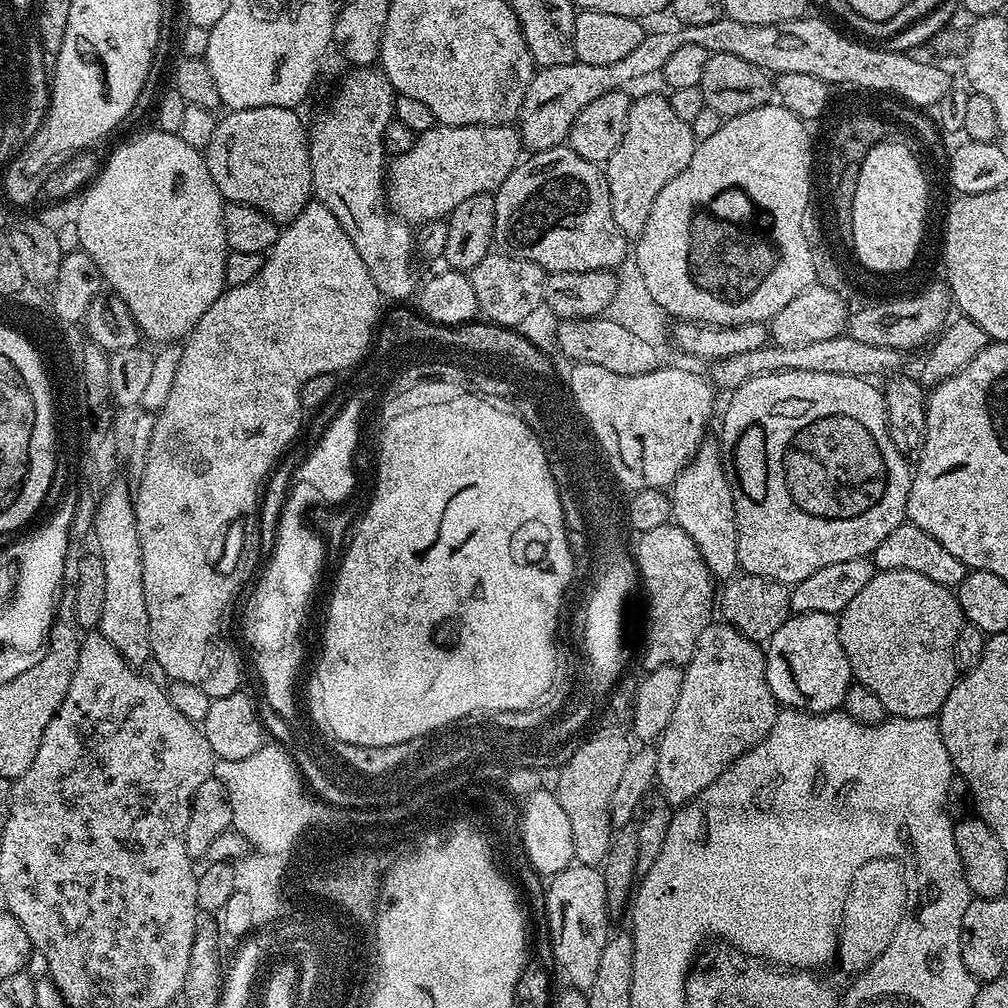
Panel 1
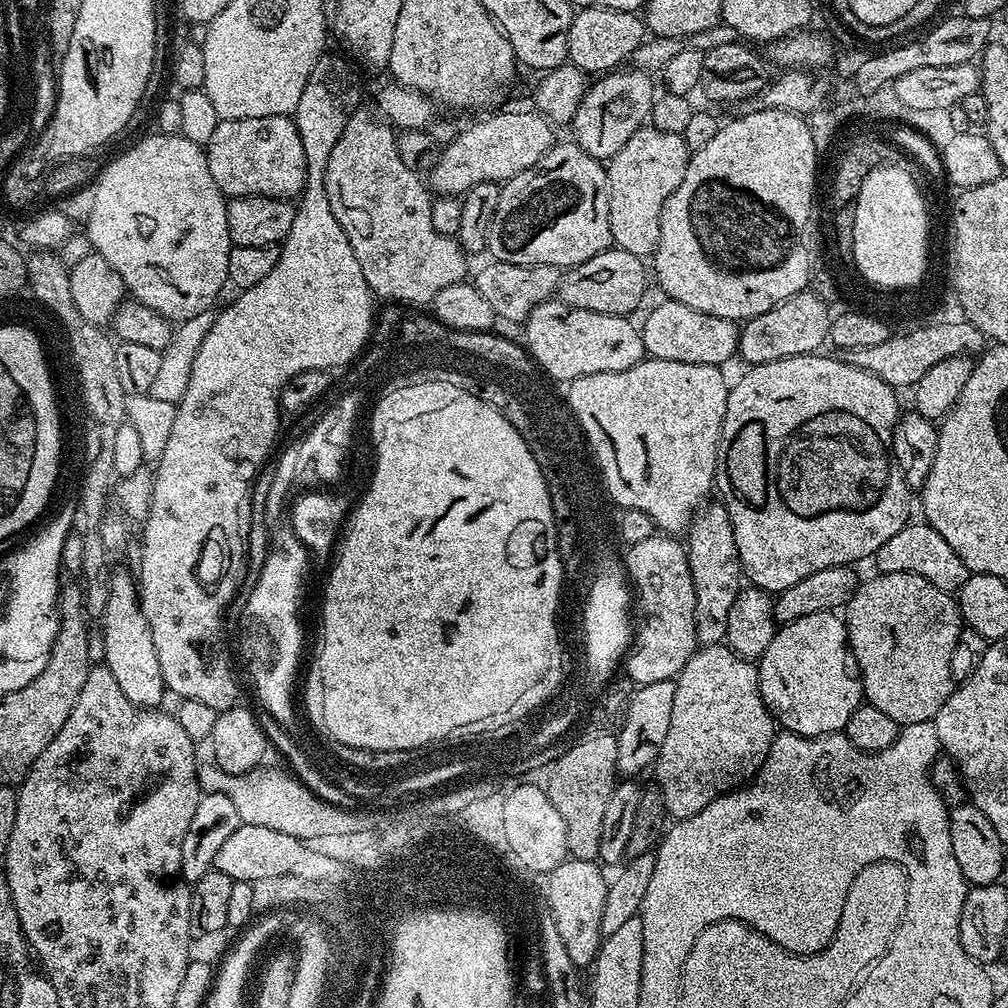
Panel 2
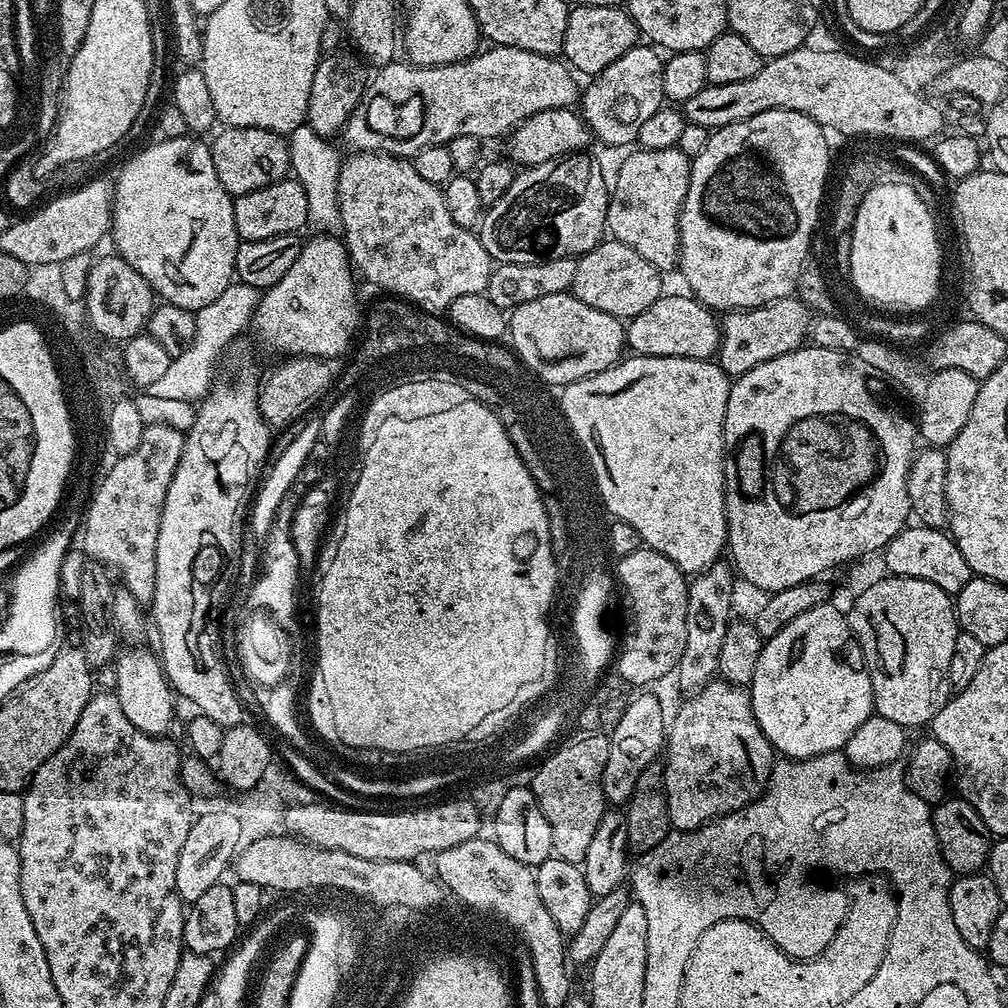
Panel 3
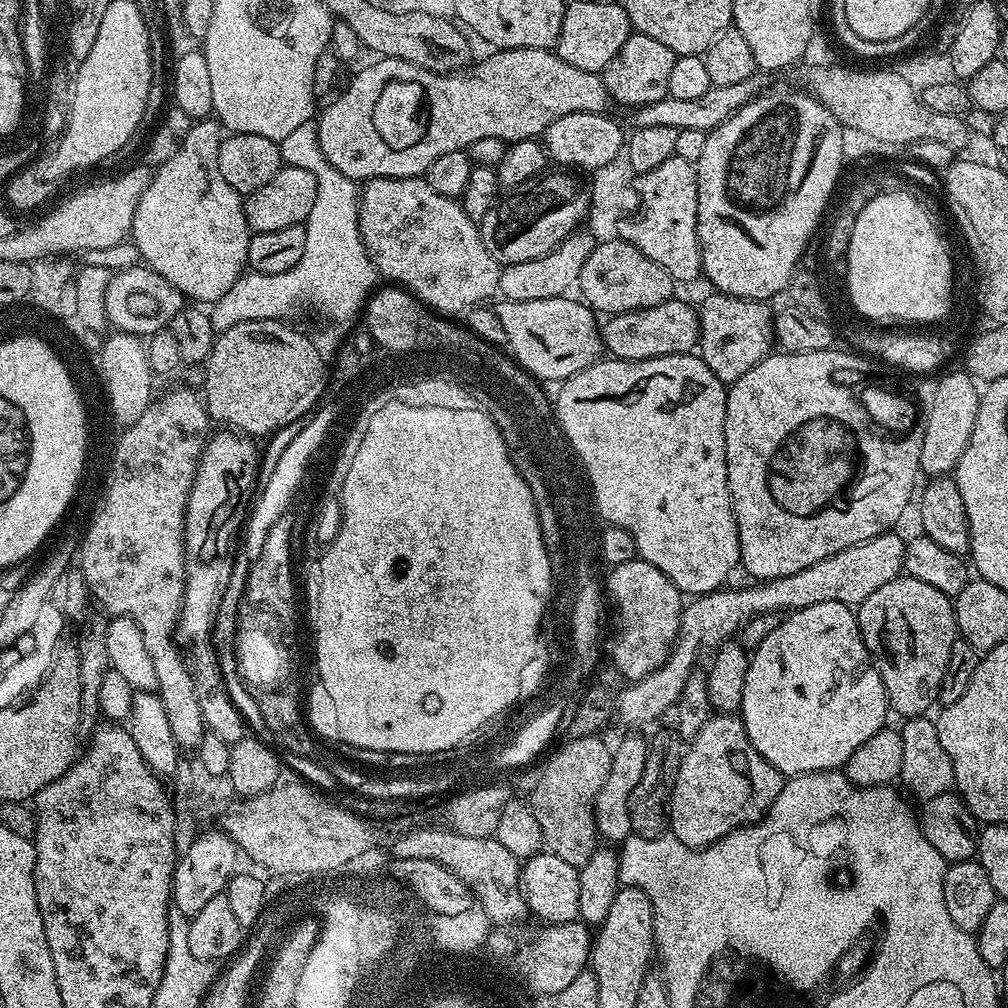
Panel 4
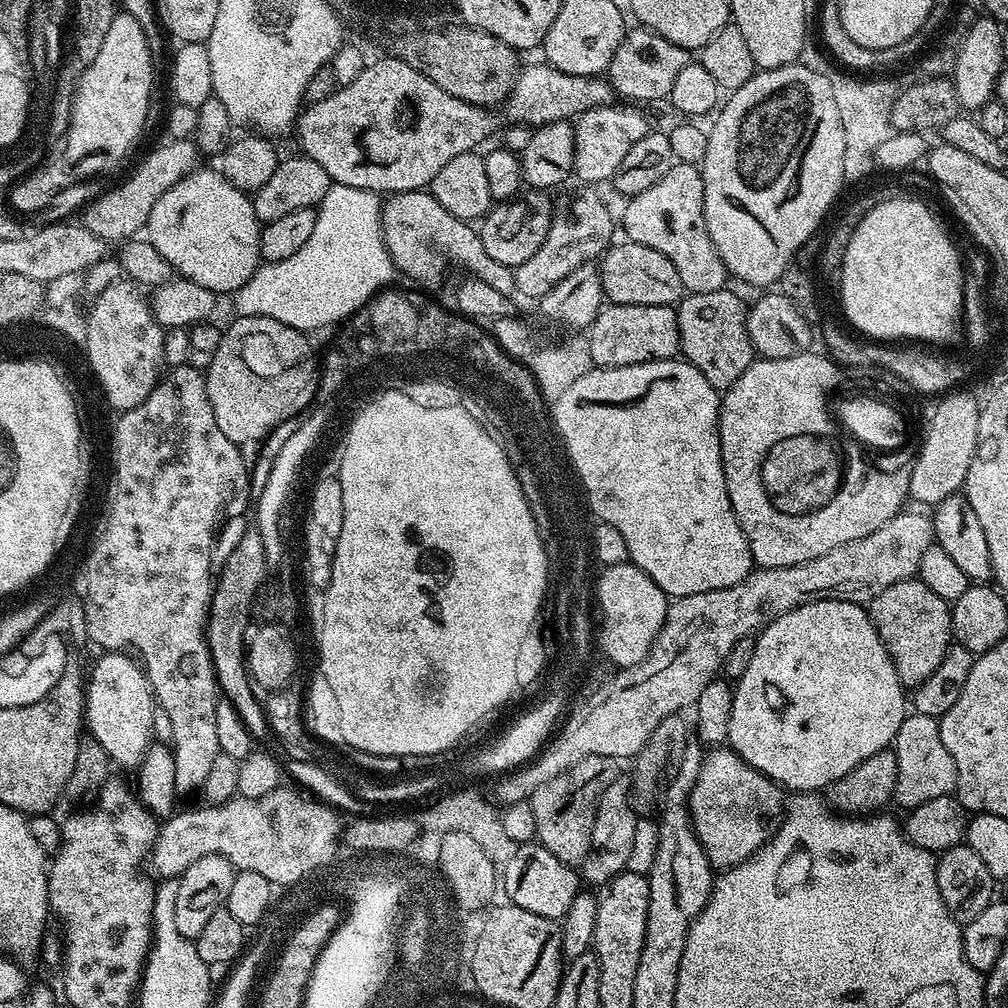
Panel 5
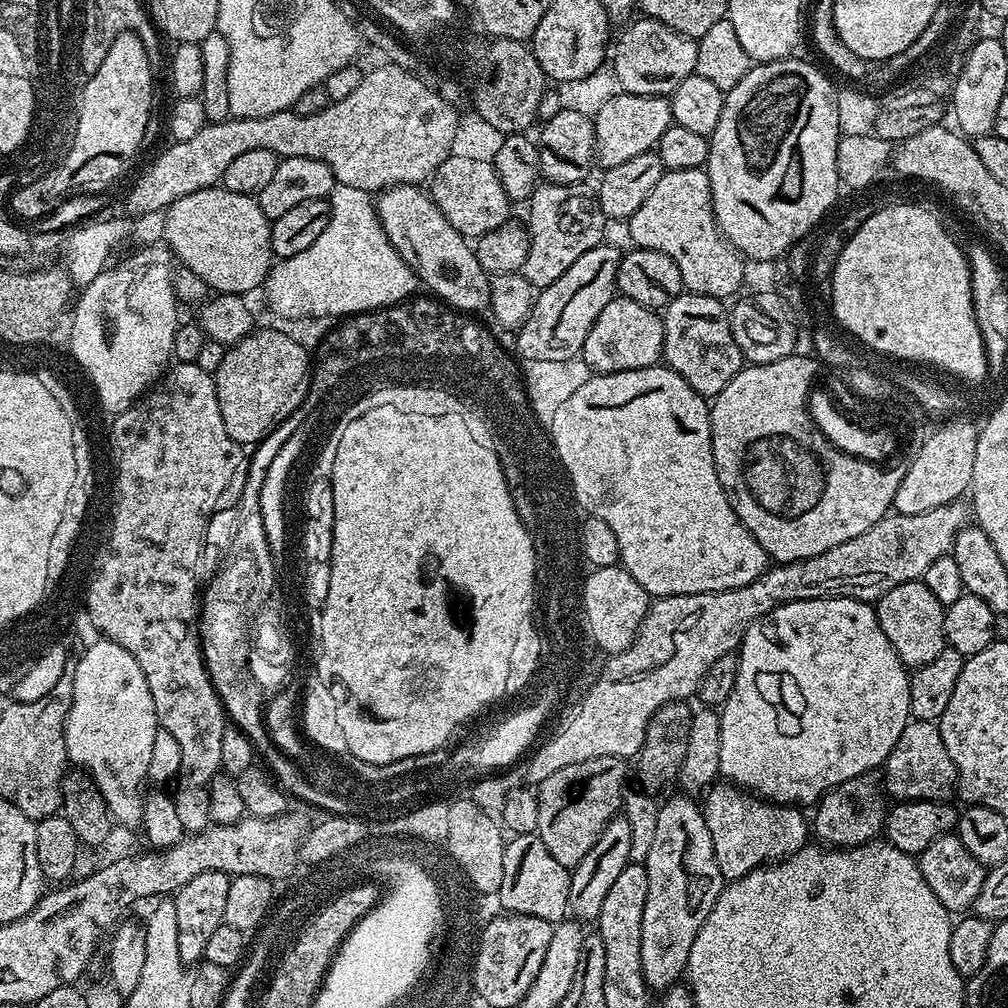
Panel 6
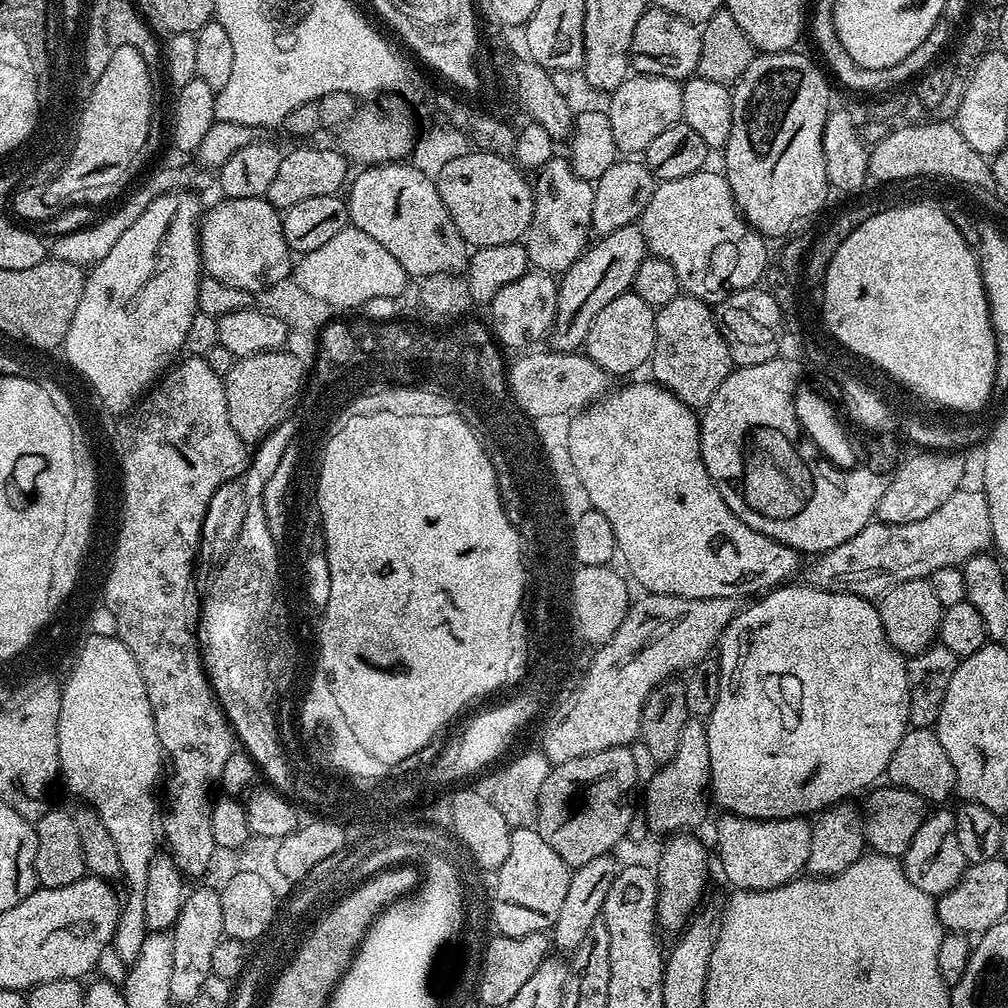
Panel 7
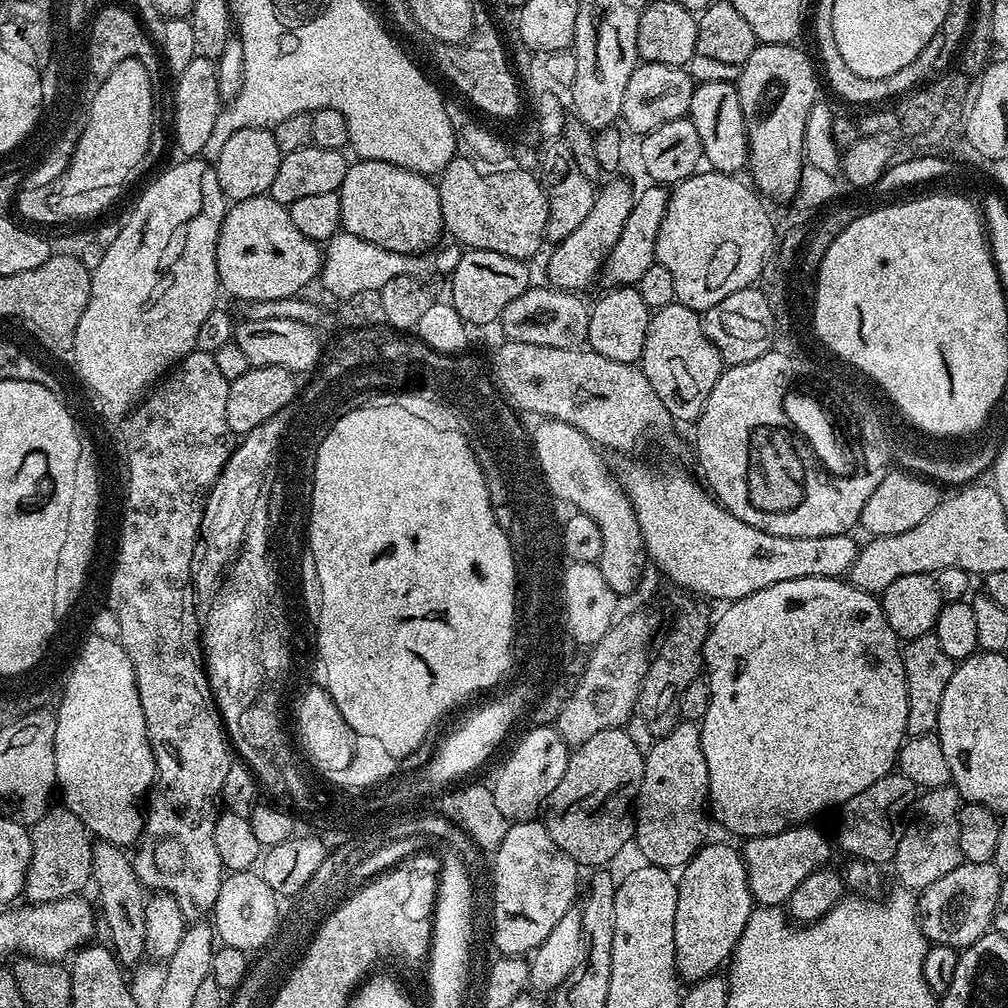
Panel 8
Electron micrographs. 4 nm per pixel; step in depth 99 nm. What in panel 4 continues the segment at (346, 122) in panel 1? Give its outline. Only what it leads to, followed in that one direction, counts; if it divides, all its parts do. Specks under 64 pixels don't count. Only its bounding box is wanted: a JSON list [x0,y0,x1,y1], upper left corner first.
[360,176,502,318]

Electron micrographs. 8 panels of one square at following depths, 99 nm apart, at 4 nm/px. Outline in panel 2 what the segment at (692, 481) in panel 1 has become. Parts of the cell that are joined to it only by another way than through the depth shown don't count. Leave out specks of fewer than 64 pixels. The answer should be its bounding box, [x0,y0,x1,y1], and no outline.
[686,503,742,646]

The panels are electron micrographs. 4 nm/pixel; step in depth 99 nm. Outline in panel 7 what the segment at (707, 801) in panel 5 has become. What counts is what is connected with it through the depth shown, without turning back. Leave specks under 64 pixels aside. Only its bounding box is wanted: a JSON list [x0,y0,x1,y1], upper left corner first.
[716,814,812,892]

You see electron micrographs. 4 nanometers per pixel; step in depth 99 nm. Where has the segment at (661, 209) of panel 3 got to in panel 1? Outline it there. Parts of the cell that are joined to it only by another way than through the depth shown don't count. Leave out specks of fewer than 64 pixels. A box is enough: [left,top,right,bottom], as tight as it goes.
[602,95,697,238]

